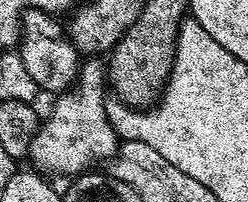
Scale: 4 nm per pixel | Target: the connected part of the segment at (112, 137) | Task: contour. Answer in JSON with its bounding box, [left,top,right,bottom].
[31,56,118,175]

